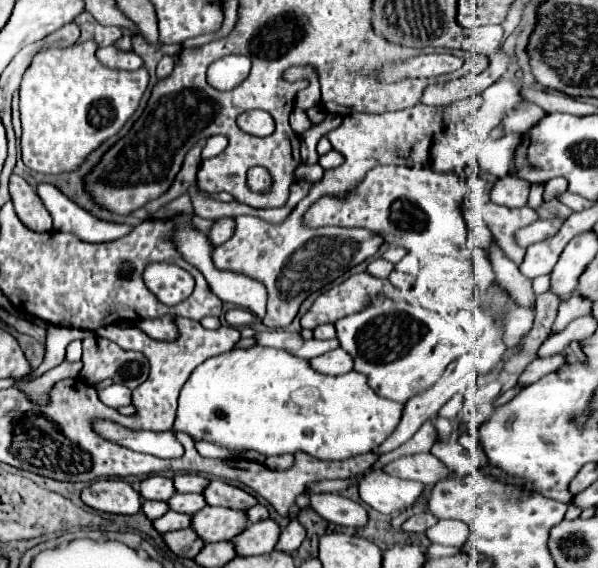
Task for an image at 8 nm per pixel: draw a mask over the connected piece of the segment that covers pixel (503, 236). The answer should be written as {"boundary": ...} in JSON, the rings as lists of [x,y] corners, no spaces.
{"boundary":[[[487,202],[481,208],[481,214],[489,226],[489,230],[495,236],[495,244],[503,250],[503,254],[513,260],[517,266],[523,262],[523,254],[525,250],[515,242],[515,232],[523,226],[529,226],[531,222],[535,222],[539,216],[535,210],[531,210],[529,206],[523,208],[505,208],[505,206],[497,206],[493,202]]]}

